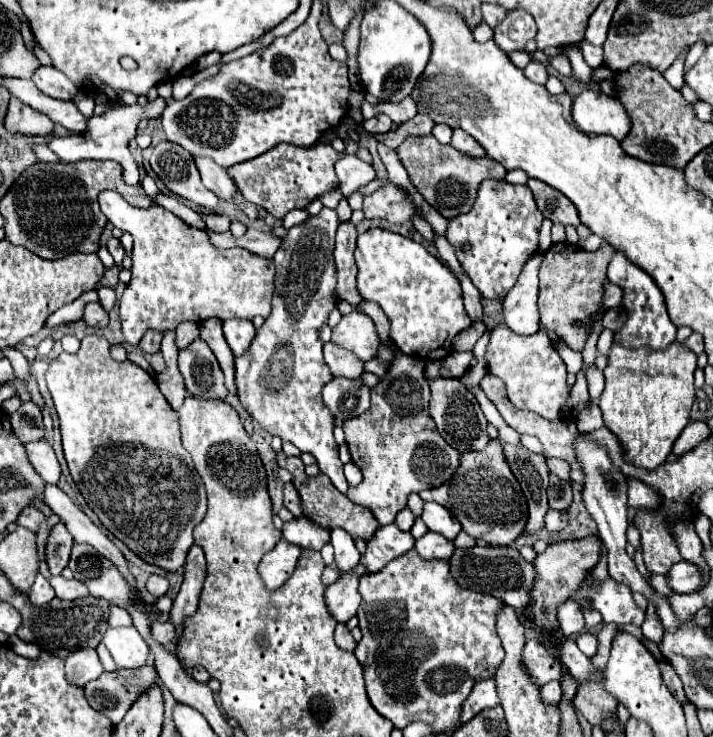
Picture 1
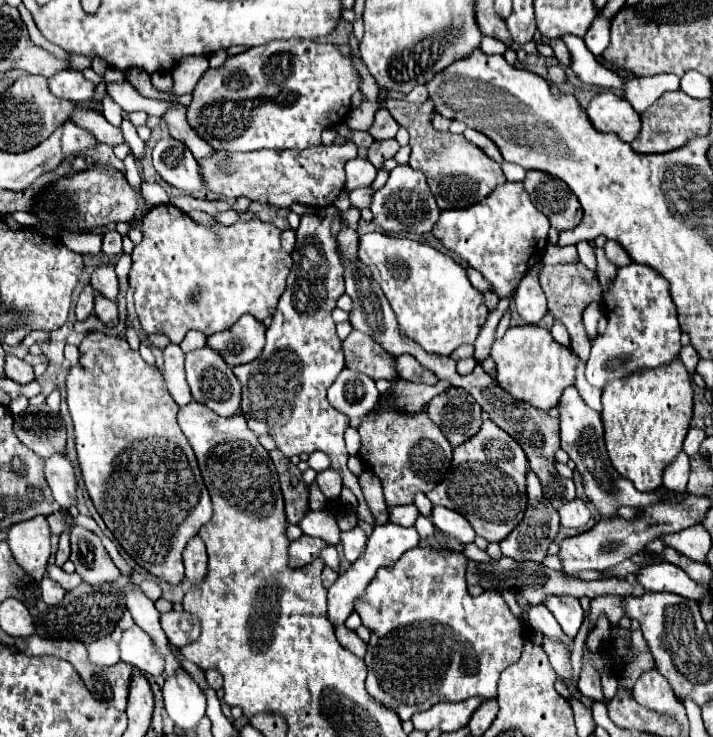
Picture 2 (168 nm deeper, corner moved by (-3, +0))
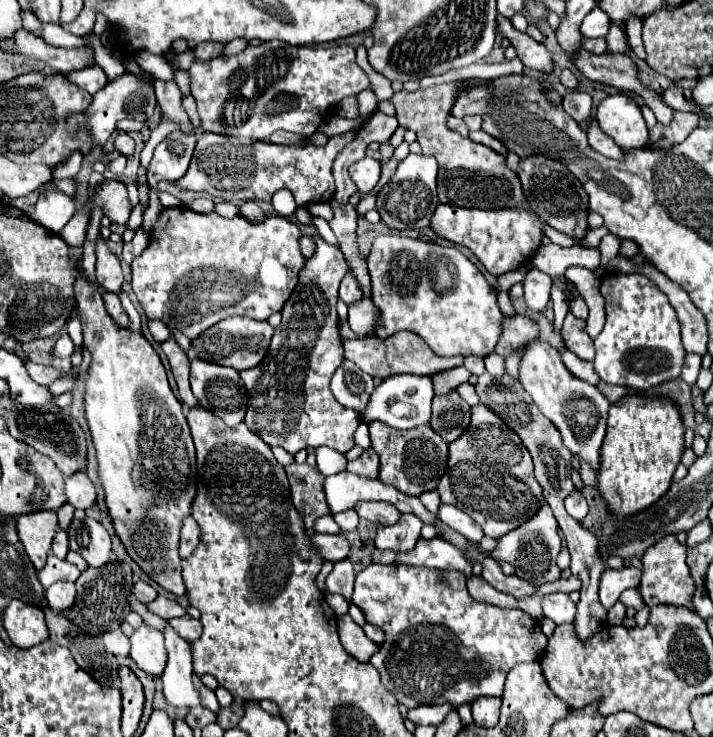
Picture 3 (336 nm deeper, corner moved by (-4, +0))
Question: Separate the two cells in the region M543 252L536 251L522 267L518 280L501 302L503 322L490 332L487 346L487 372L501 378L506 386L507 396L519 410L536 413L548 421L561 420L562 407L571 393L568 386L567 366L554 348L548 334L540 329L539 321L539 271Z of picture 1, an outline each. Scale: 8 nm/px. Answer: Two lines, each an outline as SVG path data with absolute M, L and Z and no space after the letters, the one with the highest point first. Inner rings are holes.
M536 251L522 267L518 280L501 302L503 322L512 332L529 336L539 331L539 271L543 252Z
M500 322L490 332L485 353L487 372L503 380L514 407L536 413L548 421L561 420L562 407L568 401L571 387L566 382L567 366L545 330L539 329L536 334L523 336Z

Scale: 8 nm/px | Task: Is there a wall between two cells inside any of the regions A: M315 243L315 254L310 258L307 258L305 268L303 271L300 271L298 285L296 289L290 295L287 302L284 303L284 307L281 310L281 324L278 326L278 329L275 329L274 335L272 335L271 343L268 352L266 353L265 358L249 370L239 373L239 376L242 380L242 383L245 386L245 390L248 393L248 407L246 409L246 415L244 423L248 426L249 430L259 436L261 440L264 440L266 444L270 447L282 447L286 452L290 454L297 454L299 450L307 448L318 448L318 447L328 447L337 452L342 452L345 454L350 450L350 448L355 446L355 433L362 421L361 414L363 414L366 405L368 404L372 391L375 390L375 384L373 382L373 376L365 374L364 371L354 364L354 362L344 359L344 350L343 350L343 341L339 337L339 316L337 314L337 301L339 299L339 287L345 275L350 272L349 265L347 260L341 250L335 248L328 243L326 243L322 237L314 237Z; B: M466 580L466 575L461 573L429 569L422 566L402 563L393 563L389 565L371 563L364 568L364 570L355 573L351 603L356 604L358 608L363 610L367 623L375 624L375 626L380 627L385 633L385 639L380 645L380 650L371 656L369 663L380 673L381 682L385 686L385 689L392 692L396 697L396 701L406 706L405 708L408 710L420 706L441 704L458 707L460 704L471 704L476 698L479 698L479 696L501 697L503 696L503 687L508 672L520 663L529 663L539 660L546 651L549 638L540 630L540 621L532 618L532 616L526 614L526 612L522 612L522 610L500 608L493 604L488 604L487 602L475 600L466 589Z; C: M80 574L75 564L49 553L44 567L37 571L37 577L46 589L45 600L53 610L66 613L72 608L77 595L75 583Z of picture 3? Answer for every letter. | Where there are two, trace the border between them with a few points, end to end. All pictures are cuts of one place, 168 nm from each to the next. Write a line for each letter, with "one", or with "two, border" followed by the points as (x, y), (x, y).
A: two, border (345, 359), (333, 372), (329, 382), (329, 389), (343, 405), (355, 409), (360, 415)
B: one
C: two, border (74, 583), (64, 580), (56, 581), (46, 589)

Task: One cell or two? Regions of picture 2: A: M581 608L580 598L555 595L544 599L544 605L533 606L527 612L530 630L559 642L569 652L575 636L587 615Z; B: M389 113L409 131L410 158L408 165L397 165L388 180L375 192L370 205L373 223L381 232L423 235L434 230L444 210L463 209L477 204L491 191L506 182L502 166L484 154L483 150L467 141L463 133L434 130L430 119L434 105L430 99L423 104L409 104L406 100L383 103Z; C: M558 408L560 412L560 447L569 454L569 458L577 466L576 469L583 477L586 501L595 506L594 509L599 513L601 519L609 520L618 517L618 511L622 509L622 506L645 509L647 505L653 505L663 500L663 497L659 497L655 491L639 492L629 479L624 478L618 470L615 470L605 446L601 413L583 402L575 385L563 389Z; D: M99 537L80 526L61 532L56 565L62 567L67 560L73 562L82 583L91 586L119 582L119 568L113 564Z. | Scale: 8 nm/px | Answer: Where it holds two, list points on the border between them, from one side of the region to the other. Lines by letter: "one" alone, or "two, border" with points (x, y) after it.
A: two, border (543, 605), (550, 611), (562, 630), (573, 638)
B: two, border (407, 165), (419, 170), (424, 175), (428, 188), (440, 211)
C: one
D: two, border (69, 530), (69, 545), (69, 559)

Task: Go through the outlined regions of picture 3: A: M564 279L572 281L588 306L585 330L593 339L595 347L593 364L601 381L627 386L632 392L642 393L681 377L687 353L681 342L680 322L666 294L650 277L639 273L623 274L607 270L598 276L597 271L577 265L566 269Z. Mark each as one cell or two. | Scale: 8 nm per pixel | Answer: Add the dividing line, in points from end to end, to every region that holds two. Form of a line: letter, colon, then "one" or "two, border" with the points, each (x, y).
A: two, border (599, 276), (598, 291), (604, 302), (604, 323), (597, 336), (593, 339)

